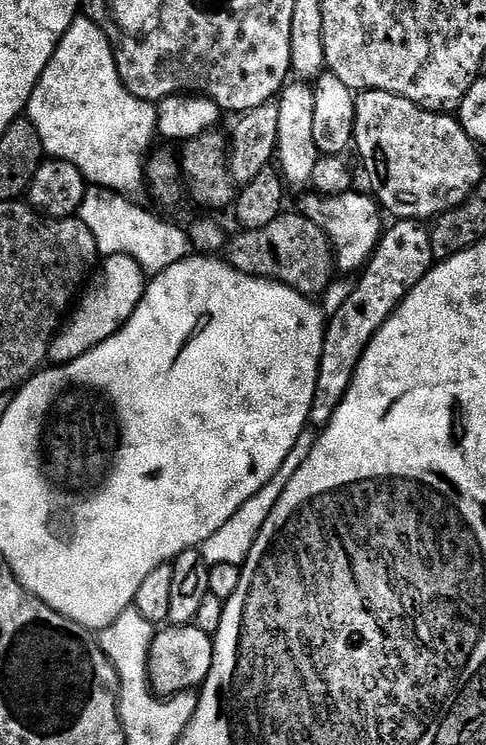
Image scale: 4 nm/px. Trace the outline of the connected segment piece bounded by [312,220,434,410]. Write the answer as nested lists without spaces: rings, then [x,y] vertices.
[[[396,220],[393,225],[389,232],[387,229],[381,235],[368,263],[359,273],[360,281],[349,294],[348,301],[327,321],[313,409],[335,410],[342,402],[372,337],[391,318],[410,290],[414,290],[414,286],[418,286],[418,282],[422,282],[422,278],[434,267],[431,231],[419,220]]]

